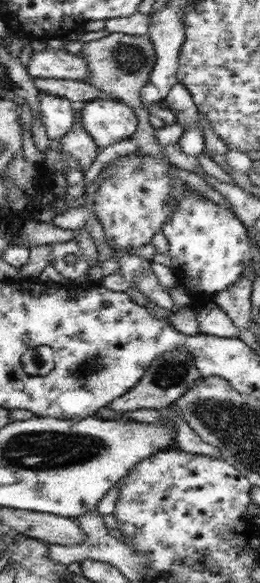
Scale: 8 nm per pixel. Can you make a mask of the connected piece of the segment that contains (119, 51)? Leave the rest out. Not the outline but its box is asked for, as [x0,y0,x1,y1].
[82,32,163,156]

